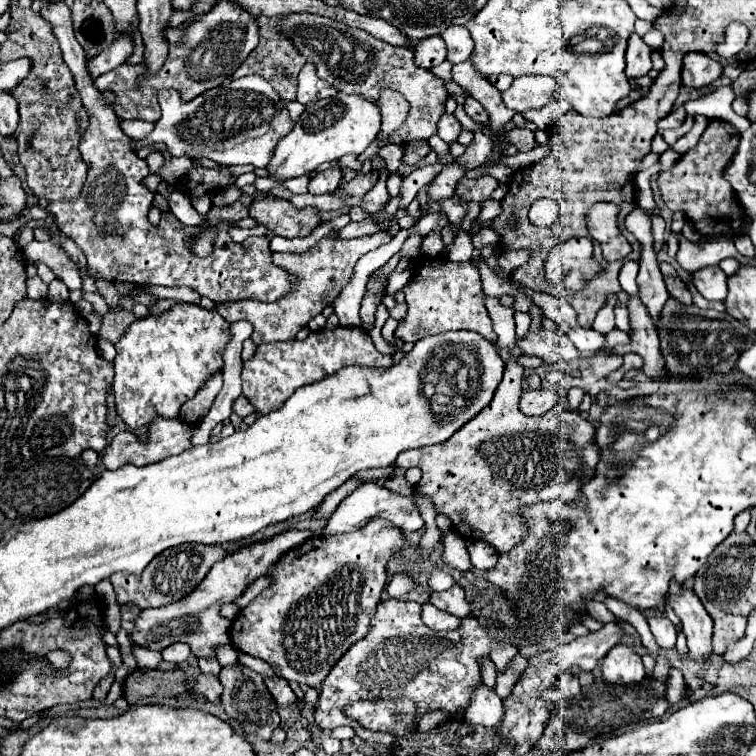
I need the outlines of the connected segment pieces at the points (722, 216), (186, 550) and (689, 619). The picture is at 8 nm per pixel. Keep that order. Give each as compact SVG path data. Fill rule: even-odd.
M713 119L709 121L699 143L693 149L689 149L673 165L673 169L661 173L657 179L667 207L671 211L683 211L685 217L691 219L693 227L705 237L735 237L741 233L745 211L737 195L733 193L733 187L721 177L721 169L725 169L725 165L731 161L737 145L739 131L721 119Z
M179 545L177 549L167 549L165 553L161 553L161 557L155 557L153 563L147 565L145 573L141 575L113 573L111 583L121 605L133 603L141 609L163 607L187 597L207 577L209 569L227 555L229 553L221 545Z
M671 581L669 603L681 619L681 629L687 635L689 655L697 661L703 661L711 655L711 635L713 621L693 589L687 589L679 581Z

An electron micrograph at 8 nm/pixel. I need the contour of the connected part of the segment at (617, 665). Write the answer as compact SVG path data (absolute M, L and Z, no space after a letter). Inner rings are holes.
M615 645L601 665L601 675L609 683L639 683L645 677L641 655L633 645Z

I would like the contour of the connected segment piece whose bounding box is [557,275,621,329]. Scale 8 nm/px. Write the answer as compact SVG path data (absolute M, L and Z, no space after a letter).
M611 275L611 279L591 281L589 287L581 295L557 295L557 297L561 297L563 301L569 301L569 305L573 305L573 309L577 311L577 321L583 329L591 329L595 313L605 305L605 295L621 291L617 277L619 275Z

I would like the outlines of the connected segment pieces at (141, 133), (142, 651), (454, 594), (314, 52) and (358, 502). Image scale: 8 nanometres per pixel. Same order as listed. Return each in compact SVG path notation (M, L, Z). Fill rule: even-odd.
M135 119L135 121L123 121L123 123L121 123L121 129L125 131L127 137L139 139L139 137L147 137L149 131L155 129L155 123L141 121L141 119Z
M132 645L132 652L140 669L156 669L162 660L160 652L139 645Z
M459 585L451 587L449 591L443 591L443 593L431 593L431 603L451 615L457 615L457 617L467 617L471 615L471 607L465 599L465 593Z
M293 13L281 21L281 29L295 41L297 49L317 65L317 75L337 87L343 93L361 93L377 101L377 93L383 87L397 89L411 103L409 117L389 143L411 143L427 141L437 133L437 121L445 113L445 99L449 97L443 81L433 75L429 69L415 65L415 53L407 47L395 47L385 41L375 39L363 29L337 23L329 17L311 15L311 13Z
M363 483L339 503L335 513L327 521L327 525L323 529L323 535L341 535L341 533L357 531L357 529L365 527L375 517L385 517L385 519L393 521L397 527L401 527L403 531L419 531L419 529L425 527L421 515L417 513L417 509L411 501L411 497L401 497L401 495L397 495L389 489L385 489L383 485L377 485L377 483Z

